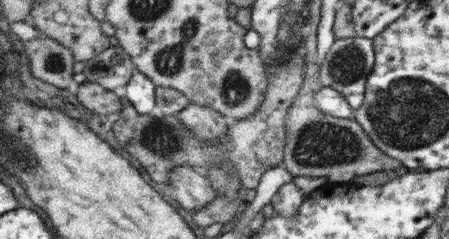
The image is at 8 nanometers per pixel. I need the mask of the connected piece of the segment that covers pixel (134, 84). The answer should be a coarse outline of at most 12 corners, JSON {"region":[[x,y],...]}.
{"region":[[136,70],[126,84],[127,100],[140,114],[154,114],[157,86]]}

